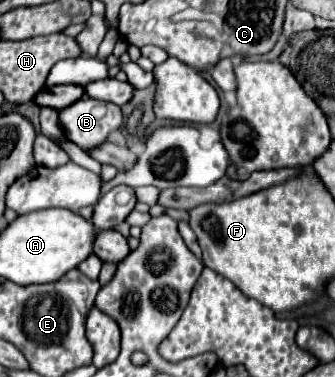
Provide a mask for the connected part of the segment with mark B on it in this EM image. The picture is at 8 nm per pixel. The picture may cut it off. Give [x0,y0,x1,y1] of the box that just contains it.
[59,97,121,149]

